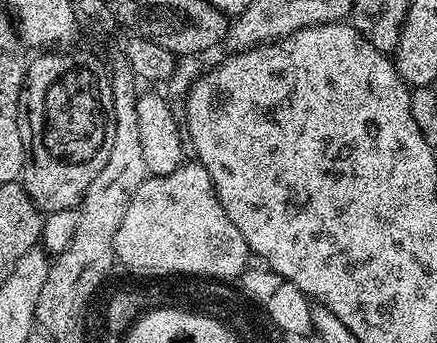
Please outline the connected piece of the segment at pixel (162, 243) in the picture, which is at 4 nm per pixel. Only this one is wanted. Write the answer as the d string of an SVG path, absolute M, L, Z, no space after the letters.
M184 162L165 176L149 175L148 179L142 182L142 186L138 186L130 202L131 211L128 212L127 220L120 226L121 255L128 260L128 266L136 274L150 272L166 276L180 272L187 276L199 269L207 278L228 282L231 281L231 276L239 278L243 275L250 264L250 253L242 234L238 234L238 226L230 222L222 202L216 196L210 174L198 162L191 163Z

